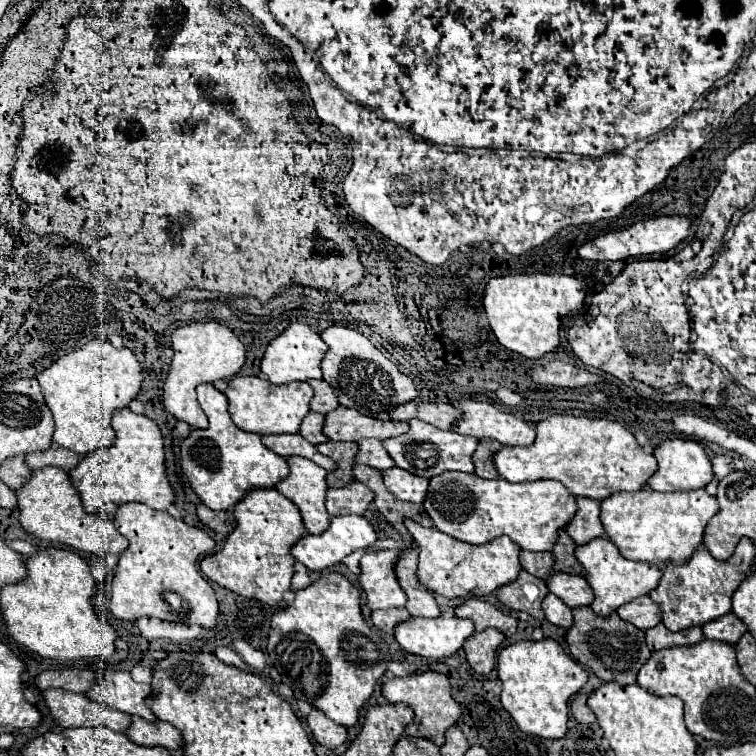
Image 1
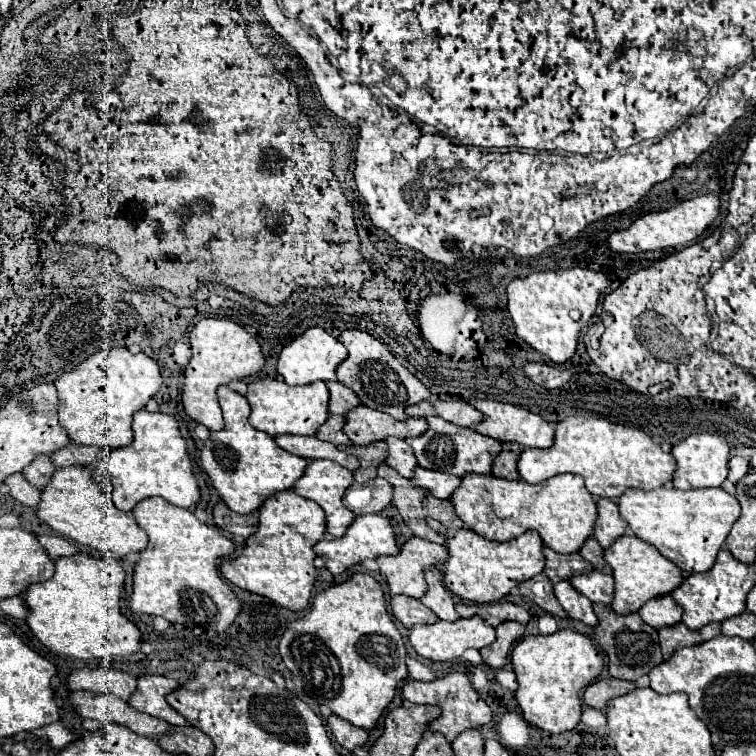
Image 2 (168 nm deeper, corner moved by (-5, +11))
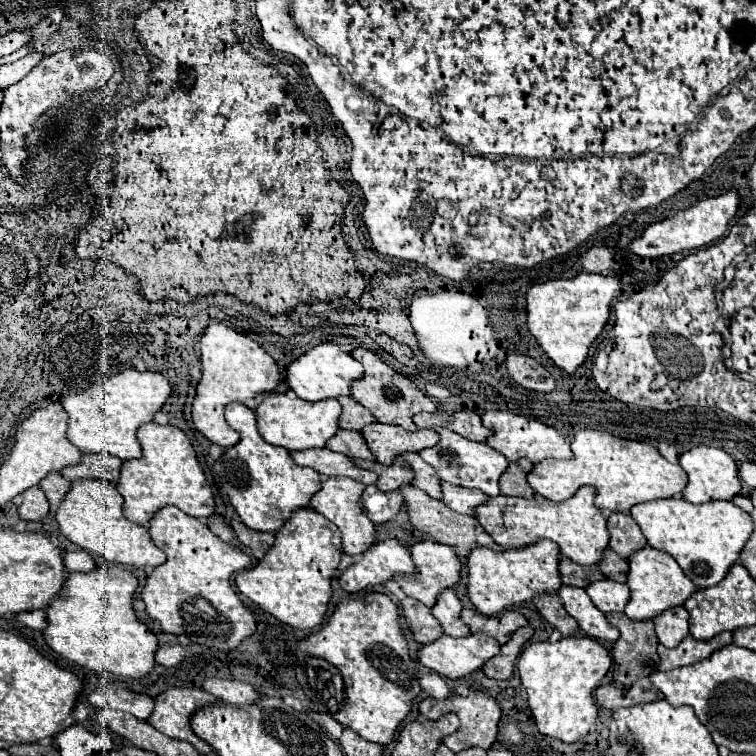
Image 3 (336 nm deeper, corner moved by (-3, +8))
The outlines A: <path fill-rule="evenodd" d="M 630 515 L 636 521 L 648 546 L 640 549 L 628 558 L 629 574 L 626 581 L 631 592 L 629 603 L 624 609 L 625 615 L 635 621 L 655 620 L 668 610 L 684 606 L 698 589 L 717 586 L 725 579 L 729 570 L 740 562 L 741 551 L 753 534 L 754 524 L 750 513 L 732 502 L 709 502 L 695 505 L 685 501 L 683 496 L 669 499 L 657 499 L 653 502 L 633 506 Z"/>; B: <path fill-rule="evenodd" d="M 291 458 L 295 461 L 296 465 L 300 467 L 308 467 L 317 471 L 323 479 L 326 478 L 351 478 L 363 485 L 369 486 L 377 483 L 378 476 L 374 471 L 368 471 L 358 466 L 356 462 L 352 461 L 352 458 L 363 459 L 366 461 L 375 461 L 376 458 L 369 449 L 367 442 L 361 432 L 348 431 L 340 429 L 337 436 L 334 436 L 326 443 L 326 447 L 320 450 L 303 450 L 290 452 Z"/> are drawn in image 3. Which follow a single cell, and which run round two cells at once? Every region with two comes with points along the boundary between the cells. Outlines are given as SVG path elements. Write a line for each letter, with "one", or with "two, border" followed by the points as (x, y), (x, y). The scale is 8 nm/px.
A: two, border (648, 546), (650, 545), (666, 552), (698, 588)
B: two, border (326, 448), (339, 453), (351, 458)

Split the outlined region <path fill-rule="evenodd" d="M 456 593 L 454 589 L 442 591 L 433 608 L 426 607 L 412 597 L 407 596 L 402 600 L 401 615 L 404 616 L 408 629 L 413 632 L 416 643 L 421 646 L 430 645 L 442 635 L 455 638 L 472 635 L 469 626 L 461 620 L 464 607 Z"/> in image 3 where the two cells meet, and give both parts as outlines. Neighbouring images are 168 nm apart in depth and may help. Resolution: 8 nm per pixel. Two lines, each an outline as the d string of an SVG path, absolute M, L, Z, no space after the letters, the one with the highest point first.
M454 589L442 591L440 598L437 598L437 604L430 608L430 611L439 620L444 635L455 638L468 637L472 635L472 631L461 620L461 612L464 607L456 593Z
M406 597L400 604L401 615L404 616L408 629L413 632L414 641L422 645L430 645L444 635L441 624L430 611L417 599Z

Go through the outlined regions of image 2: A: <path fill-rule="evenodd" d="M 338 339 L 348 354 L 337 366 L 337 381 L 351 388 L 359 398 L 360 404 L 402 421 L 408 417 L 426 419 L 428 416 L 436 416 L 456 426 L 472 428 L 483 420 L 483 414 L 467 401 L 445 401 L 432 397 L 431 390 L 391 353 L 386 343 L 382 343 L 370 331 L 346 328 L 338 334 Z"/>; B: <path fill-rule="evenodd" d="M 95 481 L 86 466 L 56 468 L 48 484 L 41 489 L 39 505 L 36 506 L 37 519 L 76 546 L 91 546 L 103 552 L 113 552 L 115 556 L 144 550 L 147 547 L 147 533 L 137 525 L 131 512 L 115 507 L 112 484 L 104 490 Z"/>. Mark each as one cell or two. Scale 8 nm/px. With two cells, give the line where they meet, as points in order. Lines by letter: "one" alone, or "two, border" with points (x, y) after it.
A: two, border (431, 397), (408, 405), (404, 409), (407, 417)
B: one

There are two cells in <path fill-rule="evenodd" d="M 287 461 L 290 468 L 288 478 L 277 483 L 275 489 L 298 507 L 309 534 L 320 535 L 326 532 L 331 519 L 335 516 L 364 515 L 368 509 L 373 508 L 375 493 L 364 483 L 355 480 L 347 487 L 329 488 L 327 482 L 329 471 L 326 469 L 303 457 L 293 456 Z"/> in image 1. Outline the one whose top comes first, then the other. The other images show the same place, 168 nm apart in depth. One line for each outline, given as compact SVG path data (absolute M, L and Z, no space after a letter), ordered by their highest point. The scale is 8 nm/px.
M293 456L289 457L287 461L290 468L288 478L277 483L275 489L298 507L307 532L311 535L320 535L327 531L327 527L330 526L332 519L332 516L328 514L326 509L327 490L329 488L327 476L329 471L319 467L310 459L303 457Z
M353 481L347 487L328 488L326 509L334 518L342 515L364 515L368 509L373 508L375 493L369 487Z

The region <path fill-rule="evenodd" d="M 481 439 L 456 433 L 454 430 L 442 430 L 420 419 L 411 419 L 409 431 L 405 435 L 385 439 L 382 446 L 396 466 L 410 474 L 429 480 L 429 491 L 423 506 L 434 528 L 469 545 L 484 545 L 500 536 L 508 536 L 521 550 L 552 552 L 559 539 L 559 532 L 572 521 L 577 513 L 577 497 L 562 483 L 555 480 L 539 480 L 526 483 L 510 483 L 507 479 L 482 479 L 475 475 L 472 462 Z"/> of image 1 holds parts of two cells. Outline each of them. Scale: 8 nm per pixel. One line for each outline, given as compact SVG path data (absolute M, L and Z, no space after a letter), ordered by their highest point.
M411 419L409 431L405 435L385 439L385 441L382 441L382 446L388 451L388 455L394 460L396 466L417 477L430 480L434 476L447 473L447 471L475 474L472 457L480 441L481 439L462 435L454 430L438 429L438 427L420 419Z
M447 471L429 480L429 491L423 506L434 528L469 545L484 545L500 536L508 536L521 550L552 552L559 539L559 532L572 521L577 513L577 497L562 483L555 480L539 480L526 483L510 483L507 479L482 479L475 474Z

